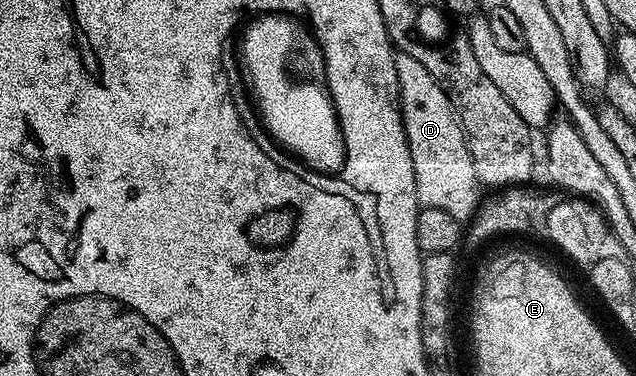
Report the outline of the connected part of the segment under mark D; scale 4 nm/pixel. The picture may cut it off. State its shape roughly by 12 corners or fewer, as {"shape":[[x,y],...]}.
{"shape":[[398,51],[418,202],[469,221],[480,184],[436,77]]}

